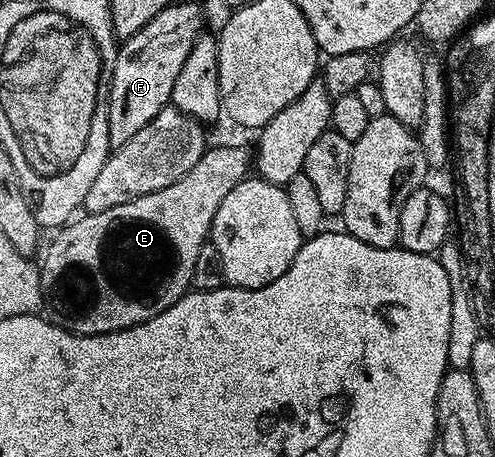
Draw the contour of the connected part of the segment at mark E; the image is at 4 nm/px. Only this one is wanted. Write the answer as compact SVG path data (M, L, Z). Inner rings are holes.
M222 144L219 148L210 146L207 147L206 153L200 158L200 162L196 162L196 166L192 166L192 170L188 170L188 174L176 178L176 182L172 182L172 186L164 186L164 190L144 194L132 202L124 202L124 206L112 206L112 210L100 210L99 212L79 215L73 222L65 225L61 230L55 231L53 233L54 241L46 248L46 257L40 260L42 302L45 315L53 324L59 324L64 330L74 332L78 336L95 336L96 334L108 334L109 332L143 324L148 322L148 318L168 310L168 306L172 306L179 298L191 291L192 266L196 266L196 257L200 255L200 246L204 246L208 242L210 227L216 218L216 210L220 210L220 202L224 202L224 198L228 198L228 193L242 180L247 179L249 172L246 171L249 168L251 171L251 149L249 152L248 149L241 148L238 144Z

